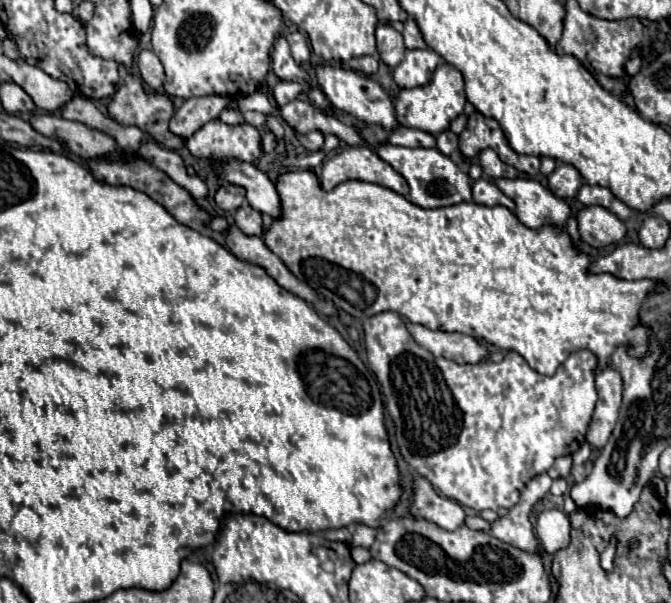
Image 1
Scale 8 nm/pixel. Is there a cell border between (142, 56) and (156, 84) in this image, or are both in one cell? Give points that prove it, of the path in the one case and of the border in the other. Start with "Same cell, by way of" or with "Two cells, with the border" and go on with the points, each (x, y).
Same cell, by way of (149, 70)

